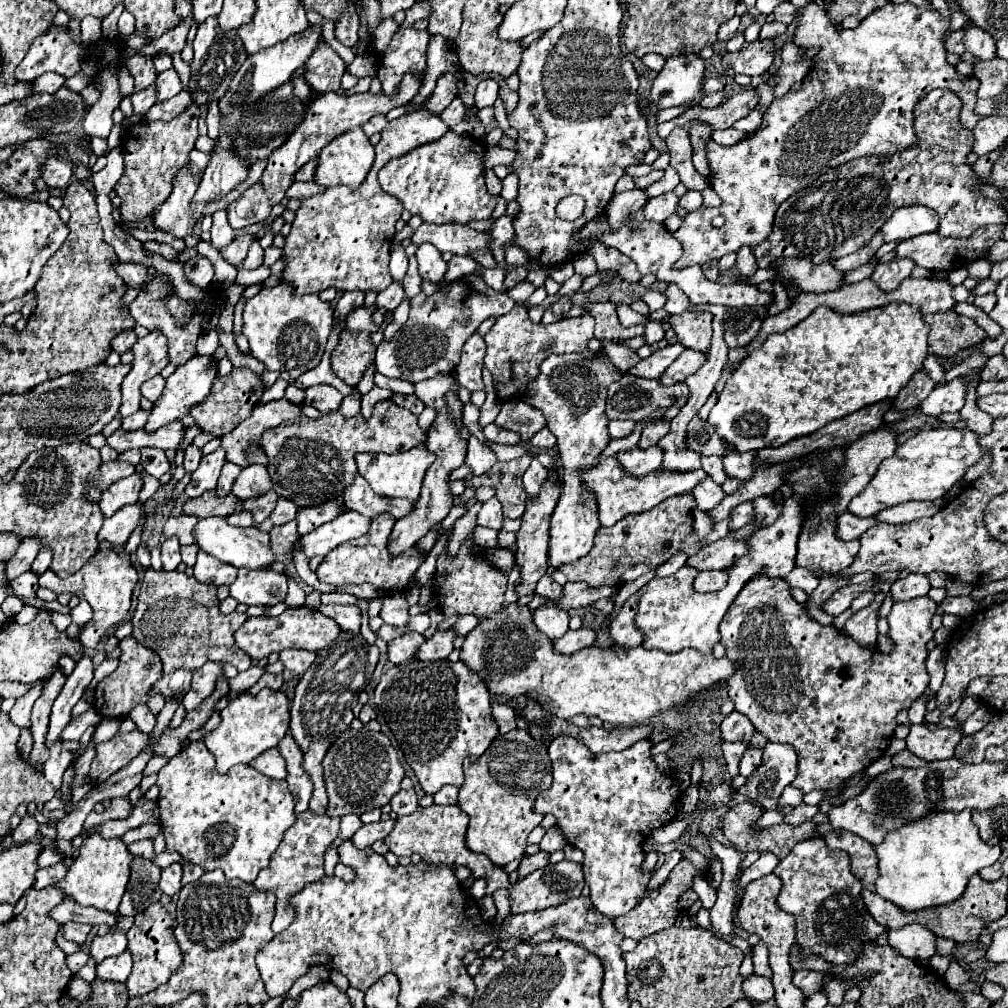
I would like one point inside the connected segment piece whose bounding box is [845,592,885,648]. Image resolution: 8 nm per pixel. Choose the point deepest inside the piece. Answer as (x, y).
(862, 626)

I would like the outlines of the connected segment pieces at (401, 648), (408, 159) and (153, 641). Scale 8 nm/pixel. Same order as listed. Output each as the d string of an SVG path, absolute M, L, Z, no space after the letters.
M417 632L403 634L391 642L387 642L387 658L393 664L403 664L407 660L415 660L415 650L423 644L423 636Z
M449 132L383 166L379 186L399 198L411 214L421 214L423 222L467 224L469 220L487 220L499 196L491 196L485 188L483 156L485 148L477 140Z
M145 570L145 578L139 590L139 602L131 618L133 636L137 638L137 642L159 654L163 662L163 674L175 672L177 668L197 670L209 660L229 662L239 672L249 670L251 658L233 640L233 634L249 616L239 612L223 616L219 612L219 600L215 592L217 586L197 582L197 578L177 570Z

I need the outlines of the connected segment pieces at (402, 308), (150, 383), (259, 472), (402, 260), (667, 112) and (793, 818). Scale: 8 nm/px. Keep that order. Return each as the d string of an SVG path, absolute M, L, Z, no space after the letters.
M406 298L402 304L400 304L393 312L393 317L395 320L385 328L383 335L383 340L389 341L395 335L395 332L401 329L404 326L405 322L408 319L408 314L410 310L410 299Z
M155 376L155 378L147 380L147 382L143 382L141 394L143 394L147 400L157 402L157 398L159 398L161 392L163 392L163 388L165 388L165 378L163 378L163 376Z
M251 464L241 470L231 492L239 500L247 500L247 498L257 498L269 490L271 490L271 478L267 474L267 468L261 464Z
M397 246L397 248L391 252L389 268L391 268L393 280L401 280L401 278L405 276L405 272L407 272L407 254L405 254L405 248L403 248L403 246Z
M686 105L662 109L655 116L656 122L657 124L660 124L662 122L673 120L676 117L683 114L686 109L687 109Z
M799 804L799 806L795 806L795 808L785 816L785 822L791 824L791 826L799 826L799 824L803 824L803 822L809 822L817 812L819 812L819 806Z

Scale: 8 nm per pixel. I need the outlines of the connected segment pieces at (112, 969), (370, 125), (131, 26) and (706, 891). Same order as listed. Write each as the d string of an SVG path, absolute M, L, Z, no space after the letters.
M125 950L119 956L105 958L105 962L97 964L97 978L111 982L125 982L131 974L131 954Z
M377 114L377 116L373 116L373 118L363 126L363 132L365 132L365 136L369 138L369 136L373 136L373 134L377 134L377 132L383 132L385 124L387 124L387 118L385 118L383 114Z
M126 10L123 11L118 20L118 30L124 37L133 34L135 30L135 19L130 12Z
M702 876L695 877L693 890L697 893L702 902L702 907L710 910L714 906L717 899L713 898L715 896L715 889L710 886L706 878Z

